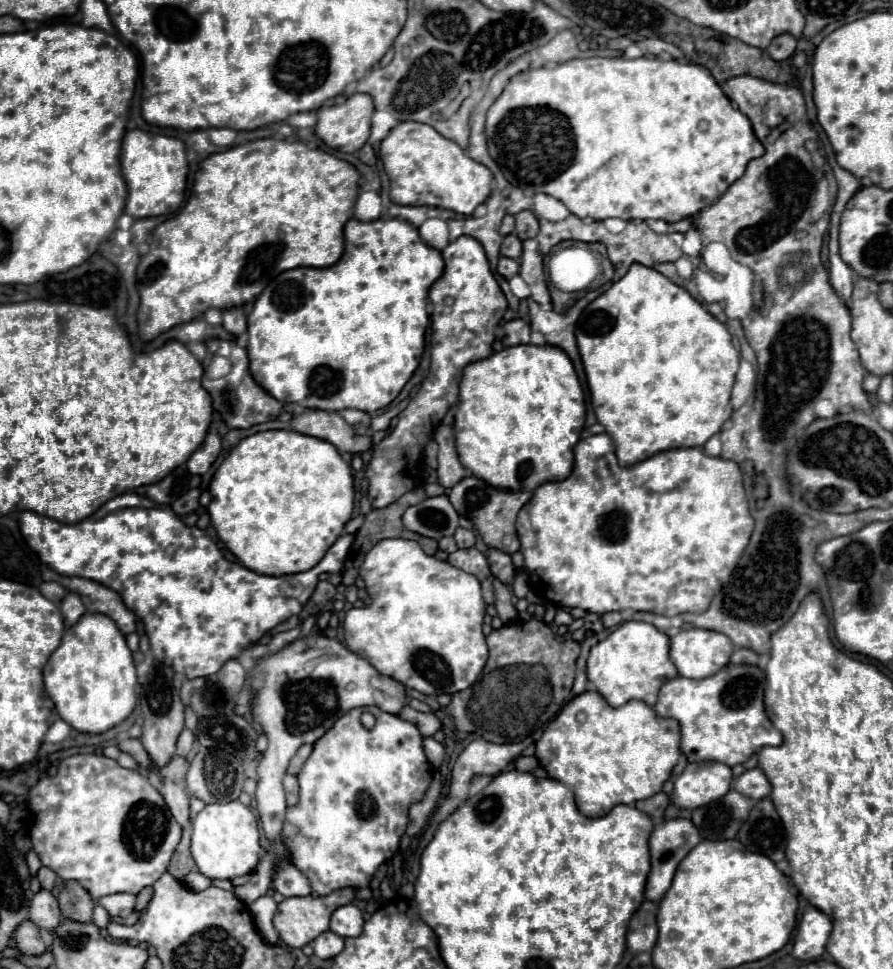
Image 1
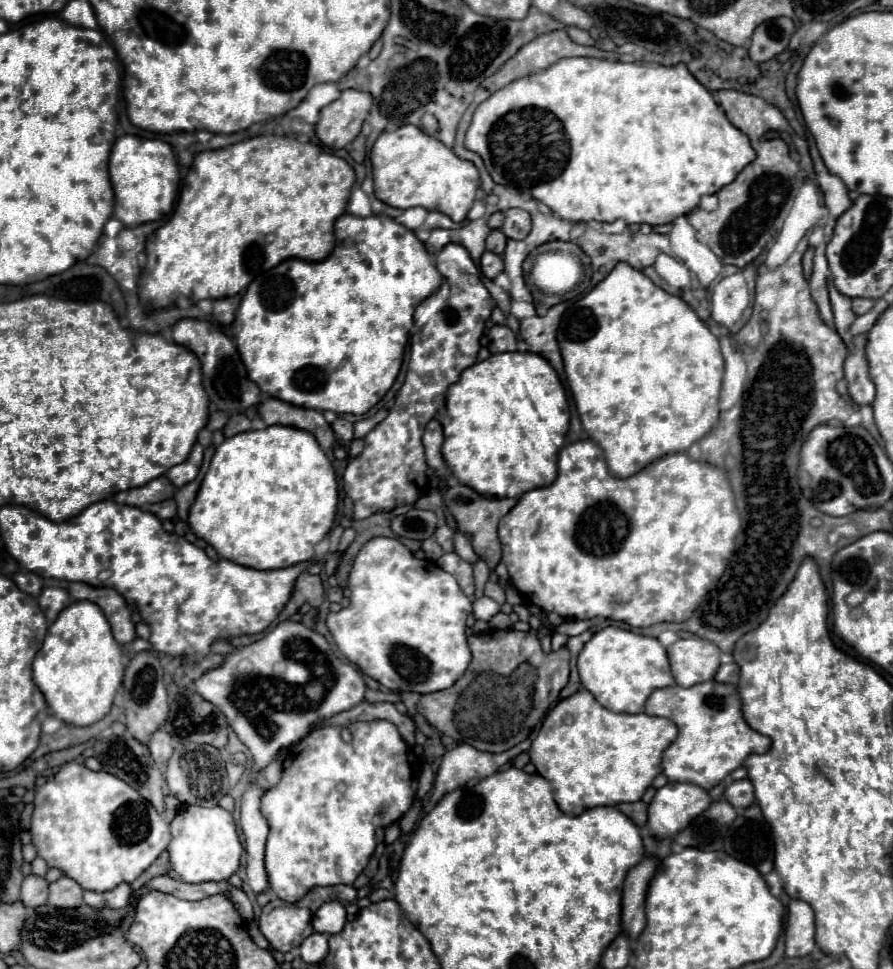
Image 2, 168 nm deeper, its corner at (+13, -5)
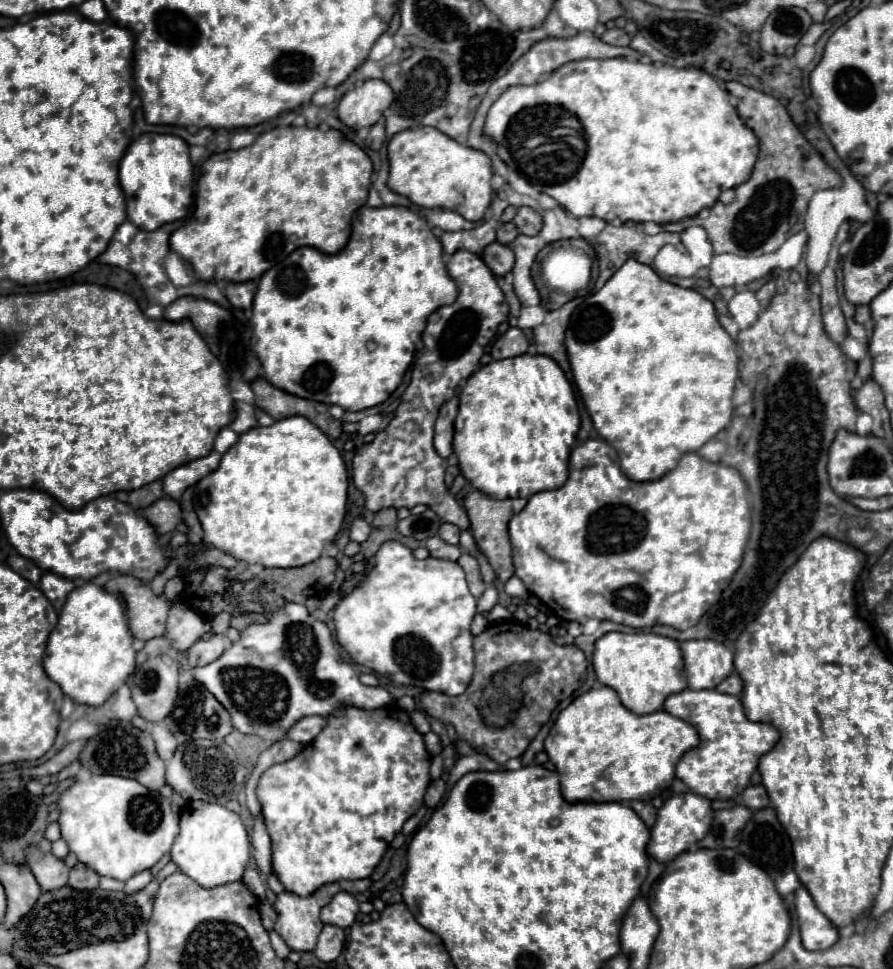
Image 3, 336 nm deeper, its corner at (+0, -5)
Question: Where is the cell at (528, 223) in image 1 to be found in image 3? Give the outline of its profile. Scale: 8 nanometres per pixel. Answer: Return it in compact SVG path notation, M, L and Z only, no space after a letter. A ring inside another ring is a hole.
M520 207L514 217L514 225L524 235L538 235L538 231L542 229L542 215L532 207Z

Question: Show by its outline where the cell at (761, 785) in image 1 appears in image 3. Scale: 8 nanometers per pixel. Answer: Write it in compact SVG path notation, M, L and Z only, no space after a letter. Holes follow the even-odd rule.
M750 785L750 787L746 787L746 791L742 793L742 803L746 807L750 807L752 811L758 811L758 809L770 805L766 789L762 785Z

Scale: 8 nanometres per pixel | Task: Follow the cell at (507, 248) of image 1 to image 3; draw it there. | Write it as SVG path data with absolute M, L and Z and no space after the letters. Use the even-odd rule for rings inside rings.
M510 221L510 223L502 223L502 225L498 227L496 241L498 241L498 243L508 245L510 241L514 241L514 239L516 239L516 235L518 235L518 229L516 229L516 225L514 225L512 221Z

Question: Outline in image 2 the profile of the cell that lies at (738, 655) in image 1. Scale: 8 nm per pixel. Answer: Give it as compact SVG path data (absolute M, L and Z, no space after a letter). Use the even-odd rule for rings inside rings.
M729 661L729 663L723 663L719 669L717 669L717 675L715 675L717 681L721 683L737 683L739 681L739 665L735 661Z

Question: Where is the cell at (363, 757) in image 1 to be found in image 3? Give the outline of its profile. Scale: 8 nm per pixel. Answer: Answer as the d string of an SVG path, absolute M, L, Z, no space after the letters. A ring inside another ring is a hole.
M338 705L330 715L326 715L326 727L320 731L320 735L290 761L268 767L260 777L260 785L256 787L256 795L262 805L262 817L264 817L268 835L272 839L272 871L282 881L284 889L292 891L300 897L306 897L306 895L312 895L318 887L322 887L326 883L334 883L340 879L370 877L374 867L380 863L388 843L392 843L396 833L400 833L404 821L422 807L424 793L430 785L428 769L430 769L430 753L426 751L424 735L414 729L410 715L404 709L400 709L398 705L388 705L388 707L380 707L380 709L372 711L372 709L360 709L360 707L350 707L350 705Z

